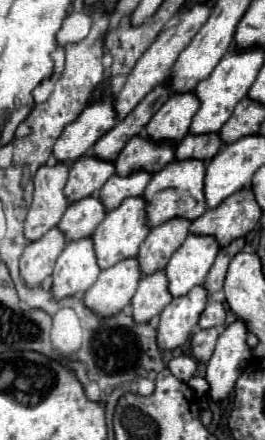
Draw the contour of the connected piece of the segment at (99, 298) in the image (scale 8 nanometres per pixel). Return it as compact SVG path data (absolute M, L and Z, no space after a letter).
M136 257L122 259L114 267L100 273L98 281L84 293L84 303L100 317L110 317L122 311L134 297L142 271Z

